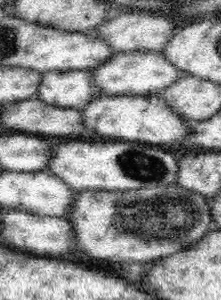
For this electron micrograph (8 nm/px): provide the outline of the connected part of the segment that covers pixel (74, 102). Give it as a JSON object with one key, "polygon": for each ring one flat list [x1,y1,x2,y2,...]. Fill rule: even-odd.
{"polygon":[[52,70,43,73,32,98,59,108,81,110,91,98,100,95,87,71]]}

